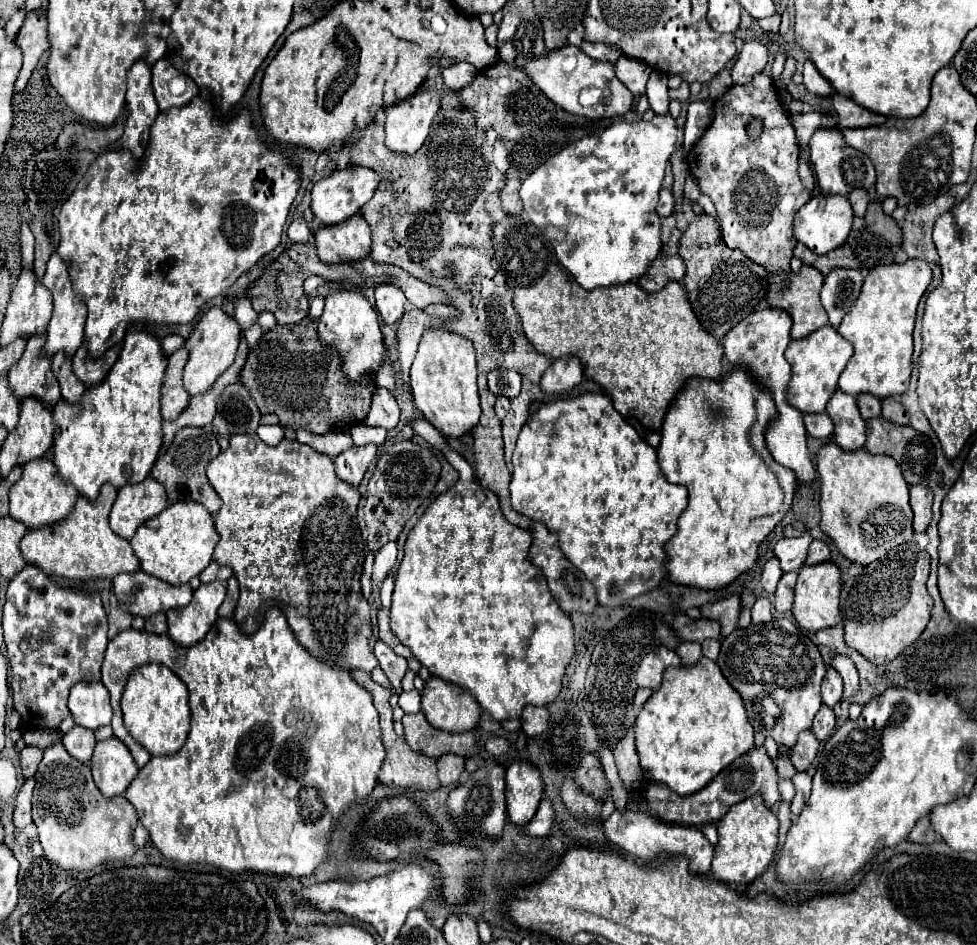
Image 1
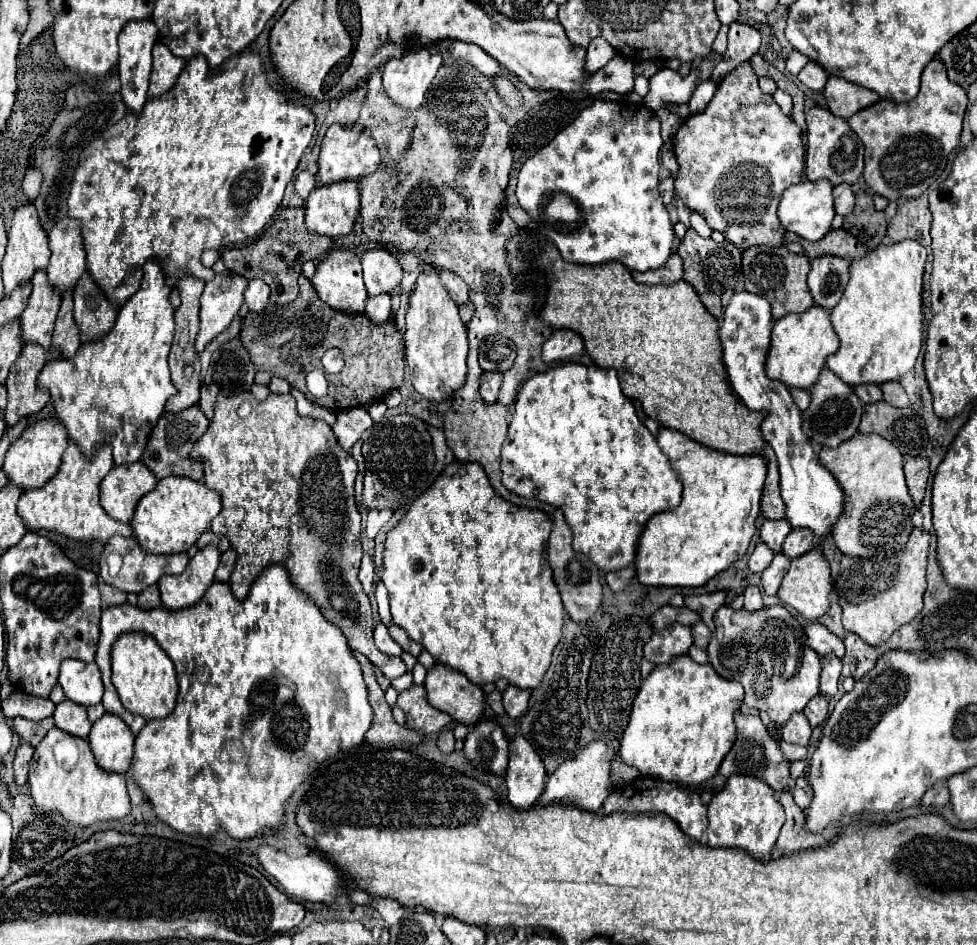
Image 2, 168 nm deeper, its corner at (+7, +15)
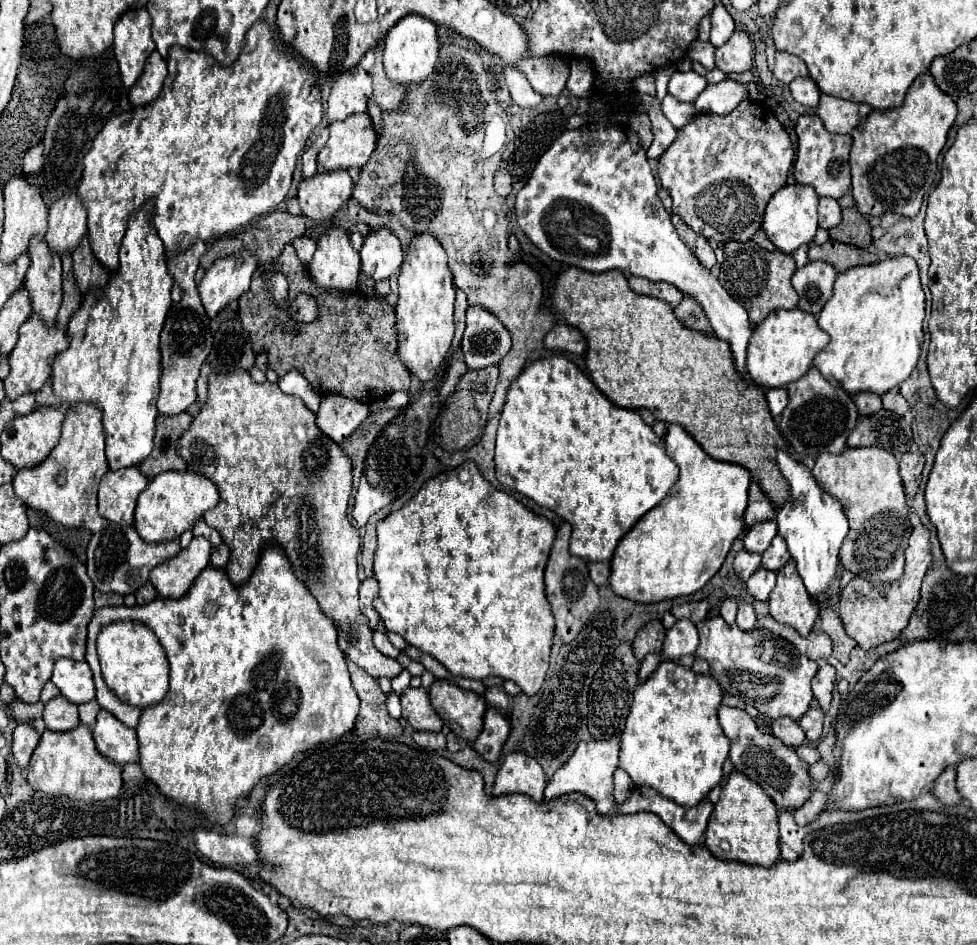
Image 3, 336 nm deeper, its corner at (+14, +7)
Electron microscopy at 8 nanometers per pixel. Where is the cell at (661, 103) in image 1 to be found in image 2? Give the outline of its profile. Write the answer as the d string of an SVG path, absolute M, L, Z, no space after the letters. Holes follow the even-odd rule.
M663 68L649 78L649 94L643 98L643 104L651 110L661 110L665 102L685 104L697 86L697 78L697 70L691 70L687 78L681 78L675 70Z

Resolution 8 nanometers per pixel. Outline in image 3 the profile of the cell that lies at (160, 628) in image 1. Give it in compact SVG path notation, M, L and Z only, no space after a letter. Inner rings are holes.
M148 582L148 584L144 584L142 588L138 588L138 592L136 592L136 604L148 604L148 602L152 602L156 596L158 596L158 594L156 594L156 588L152 588L152 584Z

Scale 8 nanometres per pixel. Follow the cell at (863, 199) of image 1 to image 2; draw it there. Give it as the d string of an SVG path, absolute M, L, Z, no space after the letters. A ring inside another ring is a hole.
M839 184L833 188L835 198L835 212L841 216L847 216L855 208L855 194L851 190L851 184Z

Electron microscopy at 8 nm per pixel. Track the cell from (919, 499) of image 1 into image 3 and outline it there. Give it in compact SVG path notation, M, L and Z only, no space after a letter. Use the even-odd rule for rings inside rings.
M906 452L900 458L900 476L904 480L904 488L906 488L908 500L912 500L916 490L918 490L922 470L924 470L924 456L920 452L914 452L914 454Z

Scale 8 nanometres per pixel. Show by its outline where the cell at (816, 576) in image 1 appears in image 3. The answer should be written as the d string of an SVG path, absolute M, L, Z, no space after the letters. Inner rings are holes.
M792 560L778 570L776 586L770 592L768 606L770 616L774 616L780 624L796 628L800 636L808 636L808 632L812 630L818 618L818 606L810 600Z

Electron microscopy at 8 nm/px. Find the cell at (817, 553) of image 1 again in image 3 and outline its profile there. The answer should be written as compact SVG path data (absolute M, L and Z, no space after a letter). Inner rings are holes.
M776 536L774 540L772 540L772 544L764 550L764 554L762 554L762 568L766 568L766 570L780 570L786 562L790 560L790 556L788 556L788 548L786 548L786 544L784 544L784 538L782 536Z

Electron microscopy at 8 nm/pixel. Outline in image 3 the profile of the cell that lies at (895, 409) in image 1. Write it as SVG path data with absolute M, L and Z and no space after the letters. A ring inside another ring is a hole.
M890 390L890 392L886 392L886 394L882 396L882 404L884 404L886 410L896 412L896 414L906 414L906 412L910 410L906 398L904 398L898 390Z

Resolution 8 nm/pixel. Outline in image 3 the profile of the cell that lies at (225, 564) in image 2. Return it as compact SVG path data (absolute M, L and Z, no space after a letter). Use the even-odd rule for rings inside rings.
M222 542L222 544L214 546L214 548L212 548L212 556L210 556L210 564L212 564L212 566L216 566L216 568L226 568L228 554L230 554L230 550L228 550L226 542Z

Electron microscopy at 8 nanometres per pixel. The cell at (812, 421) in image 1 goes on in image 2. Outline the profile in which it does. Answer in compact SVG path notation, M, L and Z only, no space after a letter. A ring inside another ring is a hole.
M791 388L791 396L793 396L793 400L795 400L795 404L797 404L797 408L799 408L801 412L805 412L807 404L811 404L811 396L809 396L809 392L807 392L807 390Z

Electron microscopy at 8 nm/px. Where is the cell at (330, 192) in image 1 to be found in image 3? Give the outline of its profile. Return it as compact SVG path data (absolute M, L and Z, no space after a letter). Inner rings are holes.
M350 114L346 120L330 124L330 138L318 154L318 172L338 168L364 168L376 148L376 130L368 114Z

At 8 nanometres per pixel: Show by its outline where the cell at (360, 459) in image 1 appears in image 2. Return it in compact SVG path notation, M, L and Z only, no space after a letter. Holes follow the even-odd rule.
M349 408L337 414L337 422L333 424L333 434L337 436L339 446L345 452L351 452L353 444L361 438L361 434L373 426L371 416L363 408Z

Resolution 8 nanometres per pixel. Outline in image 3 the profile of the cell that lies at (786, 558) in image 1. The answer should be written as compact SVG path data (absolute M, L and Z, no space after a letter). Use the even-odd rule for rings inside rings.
M768 520L768 522L760 522L760 524L754 524L748 534L744 536L744 548L748 552L758 552L762 554L768 544L772 542L772 538L776 536L776 522L774 520Z

